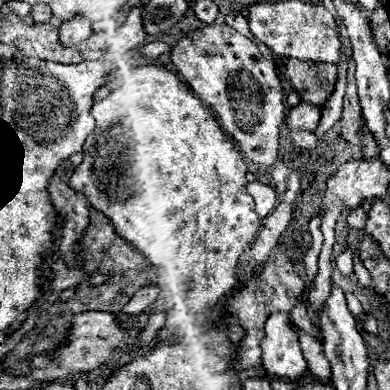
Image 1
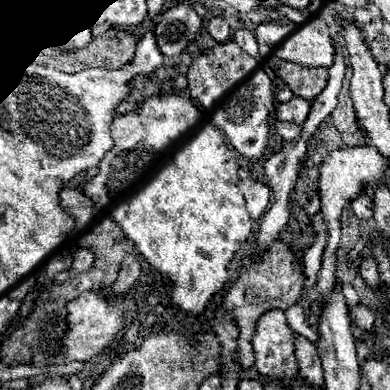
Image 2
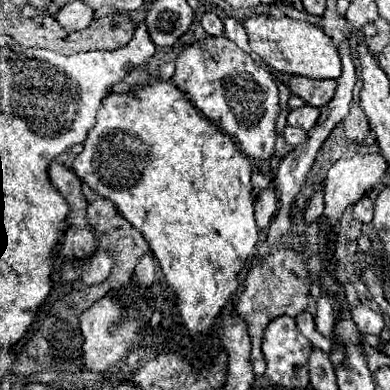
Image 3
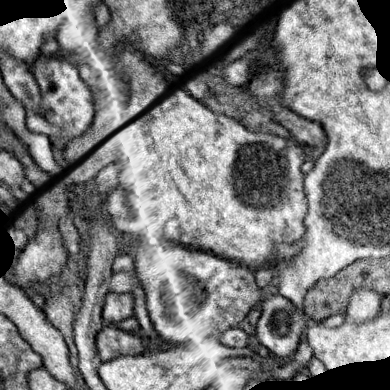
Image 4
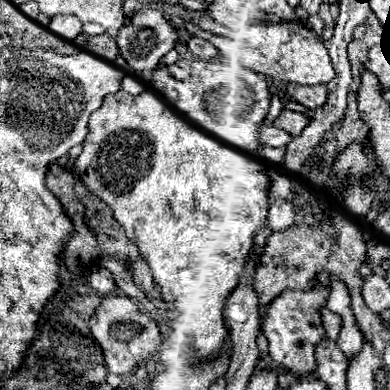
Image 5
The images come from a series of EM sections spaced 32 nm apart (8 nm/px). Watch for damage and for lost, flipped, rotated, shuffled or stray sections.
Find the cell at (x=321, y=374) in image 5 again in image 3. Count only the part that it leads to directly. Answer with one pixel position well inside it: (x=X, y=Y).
(x=322, y=373)

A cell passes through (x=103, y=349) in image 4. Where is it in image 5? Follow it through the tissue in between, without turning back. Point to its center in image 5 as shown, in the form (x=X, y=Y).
(x=311, y=96)

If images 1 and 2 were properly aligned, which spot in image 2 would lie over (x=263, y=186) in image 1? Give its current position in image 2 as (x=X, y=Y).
(x=254, y=183)

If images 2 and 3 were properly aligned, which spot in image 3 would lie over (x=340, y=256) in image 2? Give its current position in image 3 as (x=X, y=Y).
(x=340, y=261)

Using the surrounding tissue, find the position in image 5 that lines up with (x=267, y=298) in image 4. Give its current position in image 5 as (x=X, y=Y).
(x=149, y=69)

